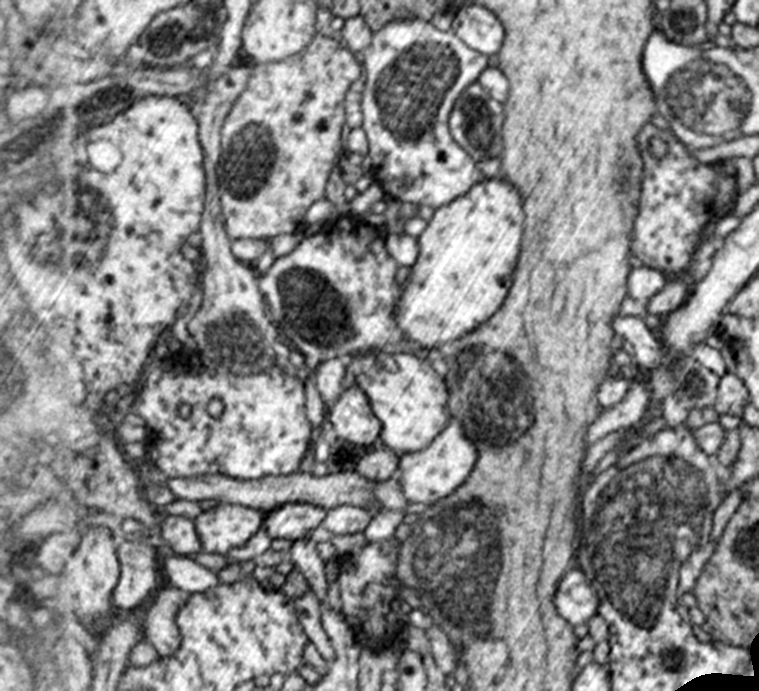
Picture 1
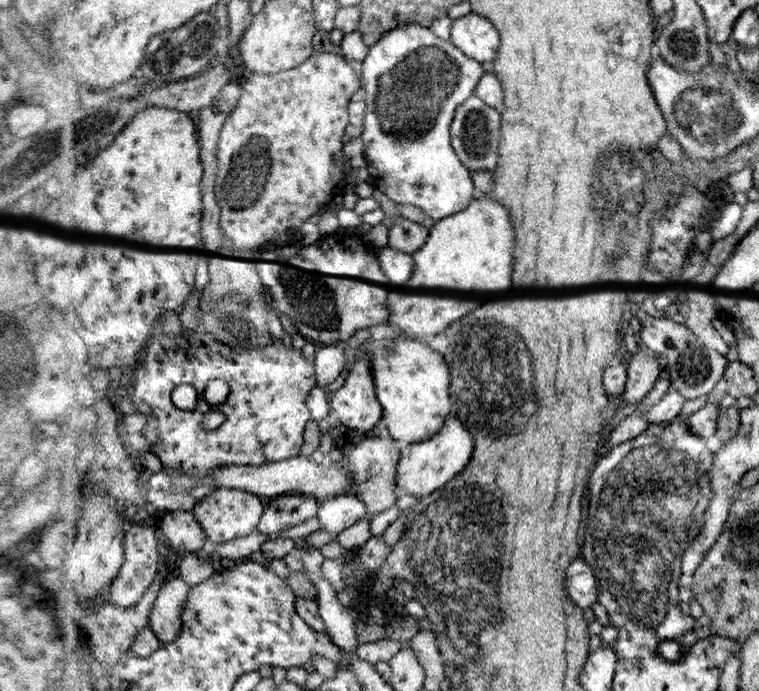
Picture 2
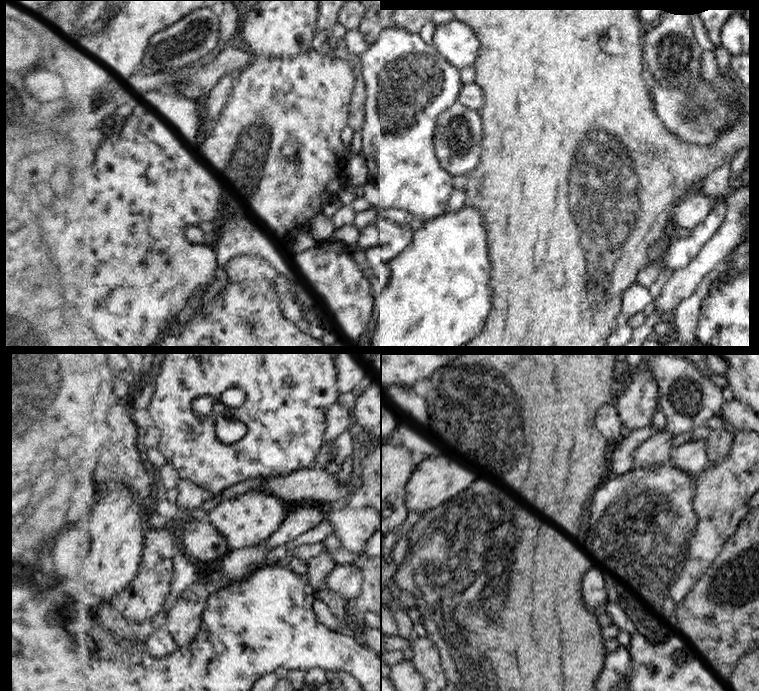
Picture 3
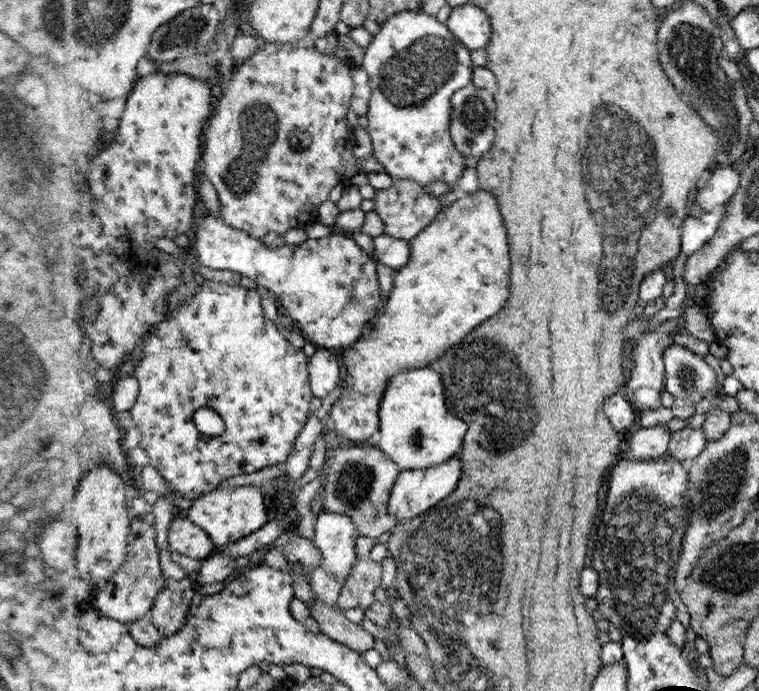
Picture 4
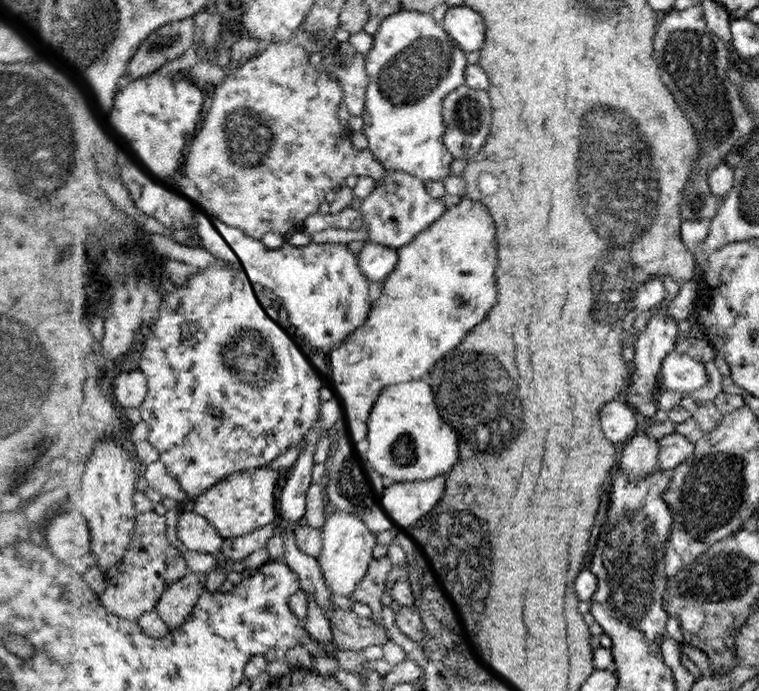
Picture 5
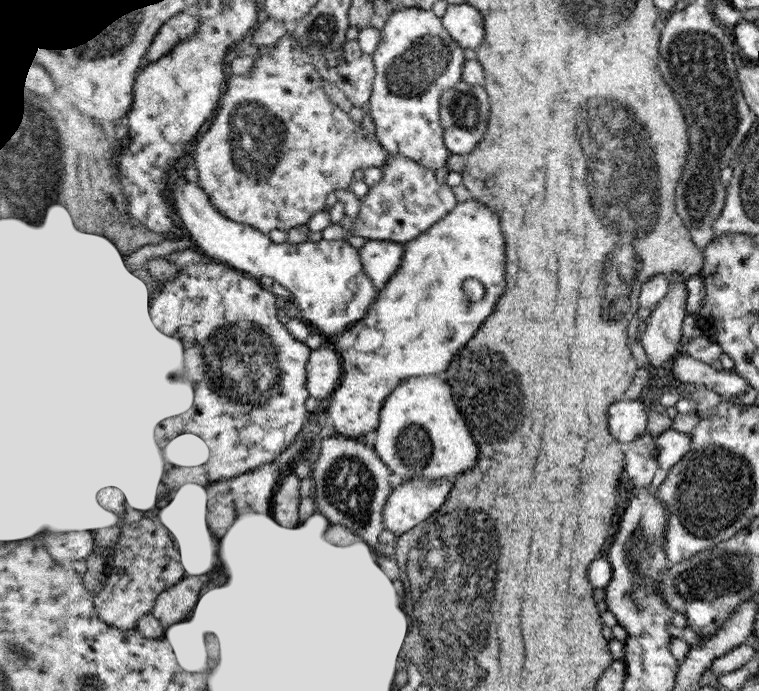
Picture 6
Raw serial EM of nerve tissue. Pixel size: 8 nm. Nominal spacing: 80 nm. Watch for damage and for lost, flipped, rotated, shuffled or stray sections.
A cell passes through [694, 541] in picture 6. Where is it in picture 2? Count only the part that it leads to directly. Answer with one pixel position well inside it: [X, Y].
[753, 446]

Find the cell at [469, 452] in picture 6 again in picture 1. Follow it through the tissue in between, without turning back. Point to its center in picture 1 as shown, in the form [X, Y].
[407, 396]

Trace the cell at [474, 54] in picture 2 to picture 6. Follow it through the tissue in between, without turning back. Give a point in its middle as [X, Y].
[466, 24]

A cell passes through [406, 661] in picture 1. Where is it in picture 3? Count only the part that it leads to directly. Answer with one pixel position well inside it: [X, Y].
[409, 683]

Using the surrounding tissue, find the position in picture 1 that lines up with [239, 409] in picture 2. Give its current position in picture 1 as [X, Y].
[238, 421]

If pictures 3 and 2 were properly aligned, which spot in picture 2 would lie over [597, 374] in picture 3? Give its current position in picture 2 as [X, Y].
[606, 336]

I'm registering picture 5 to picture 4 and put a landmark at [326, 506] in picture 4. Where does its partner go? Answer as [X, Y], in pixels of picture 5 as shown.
[335, 499]

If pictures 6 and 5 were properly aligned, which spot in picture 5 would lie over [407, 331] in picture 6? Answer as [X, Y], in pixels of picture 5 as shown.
[395, 340]

